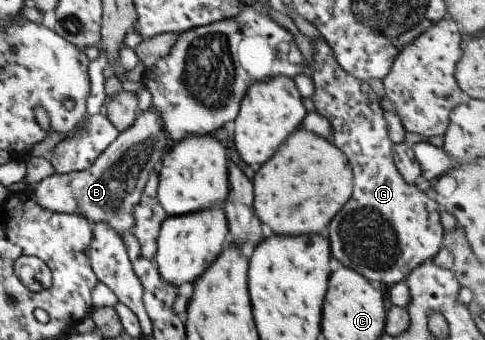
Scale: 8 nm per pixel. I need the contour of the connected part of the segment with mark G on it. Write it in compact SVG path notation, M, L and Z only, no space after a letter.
M309 38L309 42L312 46L313 52L313 62L310 62L308 70L310 71L309 80L313 82L314 91L310 96L315 108L315 113L320 114L321 116L325 116L327 120L329 120L329 124L332 128L331 138L333 138L333 146L337 146L343 155L347 156L347 162L350 164L351 170L353 172L353 192L351 193L351 198L349 198L349 202L345 202L345 206L337 212L337 216L335 216L335 220L331 220L329 222L329 248L331 248L331 256L335 258L335 260L339 260L345 268L349 268L349 270L354 270L357 274L361 274L361 276L365 276L367 281L373 282L373 284L379 284L379 288L383 285L393 285L394 283L403 281L404 278L409 274L415 267L419 266L422 262L426 260L432 259L436 254L439 248L442 247L443 241L443 231L441 228L441 223L439 222L439 205L435 200L428 198L424 192L421 192L418 188L415 188L414 184L409 184L403 180L403 177L399 174L399 171L395 168L393 164L393 159L391 158L391 150L393 143L389 140L389 136L387 134L387 129L385 129L385 121L383 120L383 115L381 115L382 108L380 106L380 98L371 91L368 86L367 81L361 81L359 79L355 79L351 77L351 75L347 75L339 65L337 65L337 61L333 58L333 53L329 49L327 43L323 38Z

